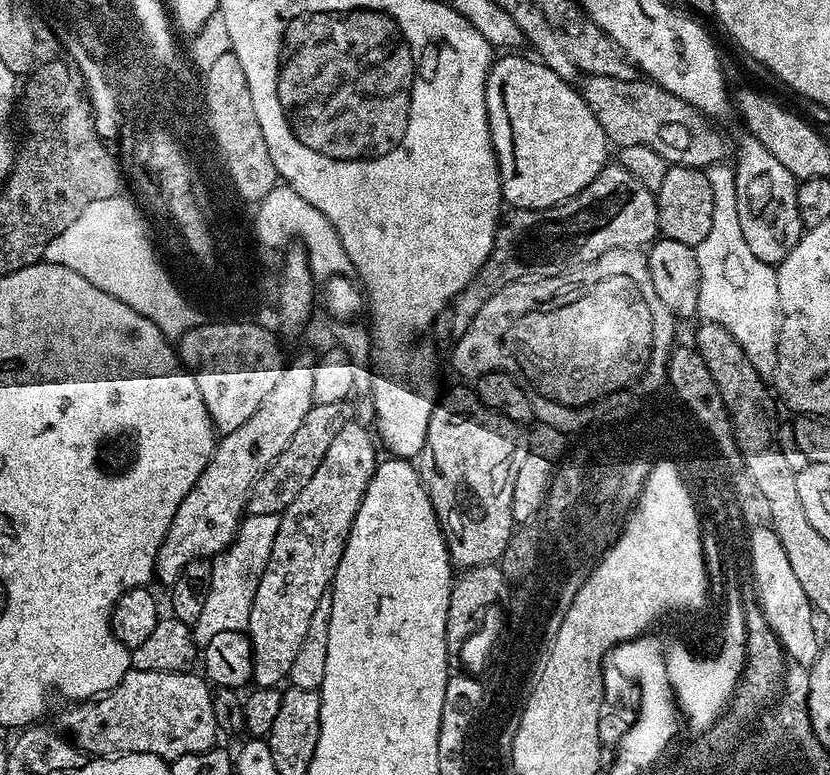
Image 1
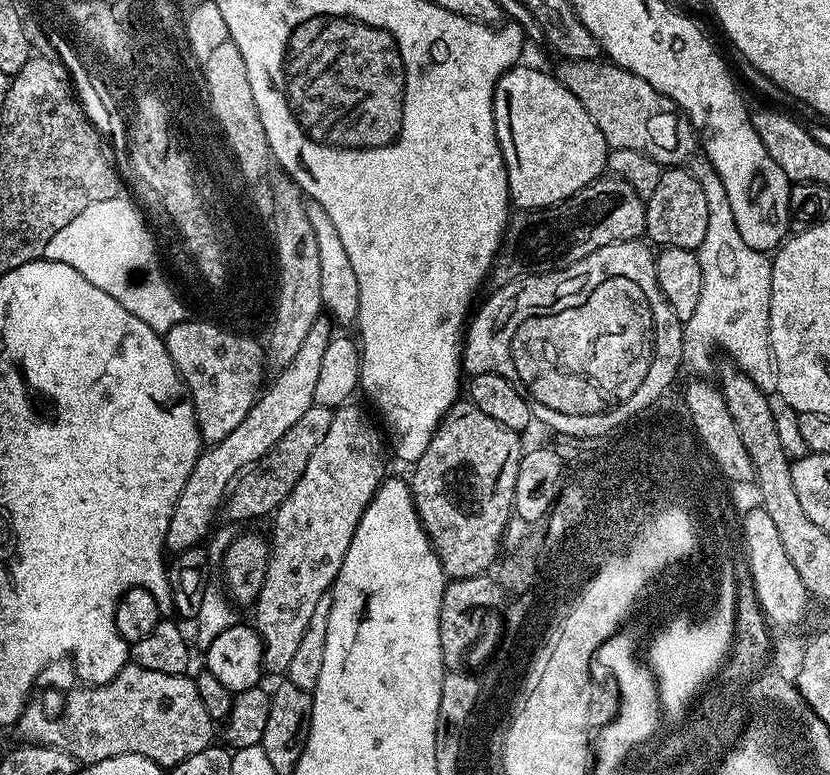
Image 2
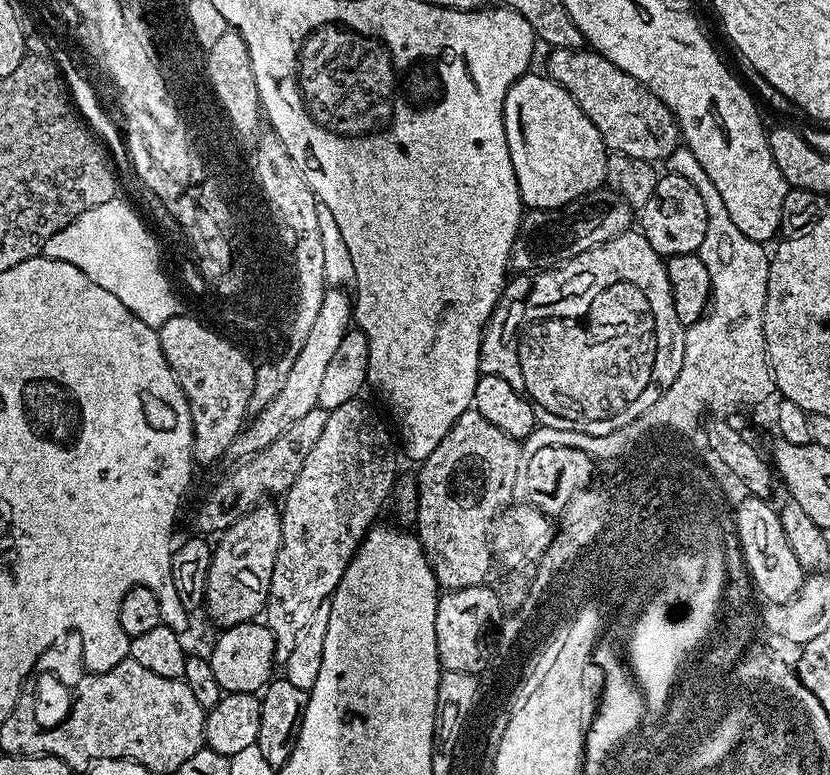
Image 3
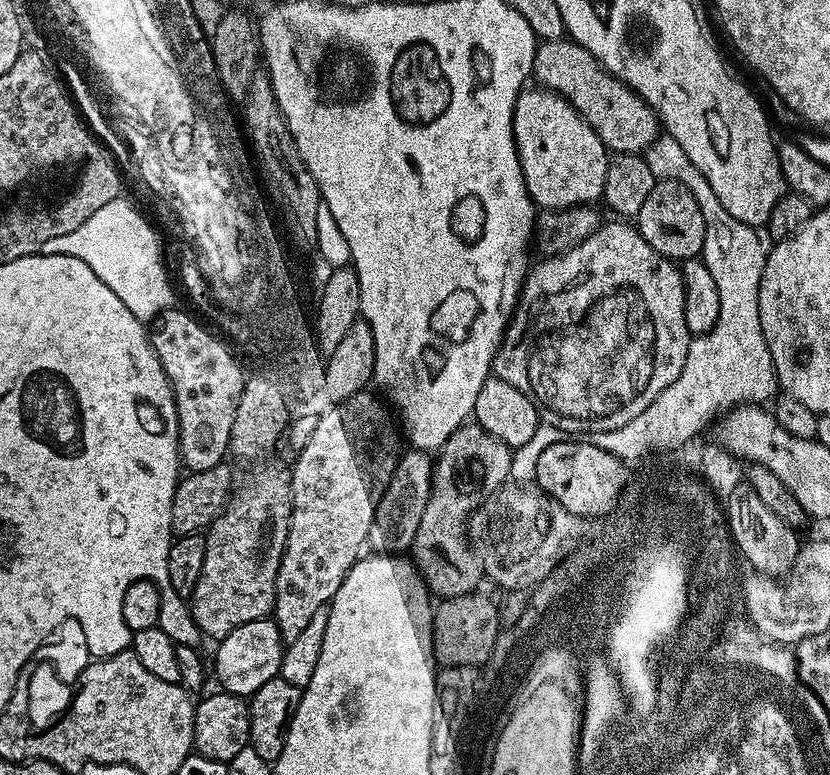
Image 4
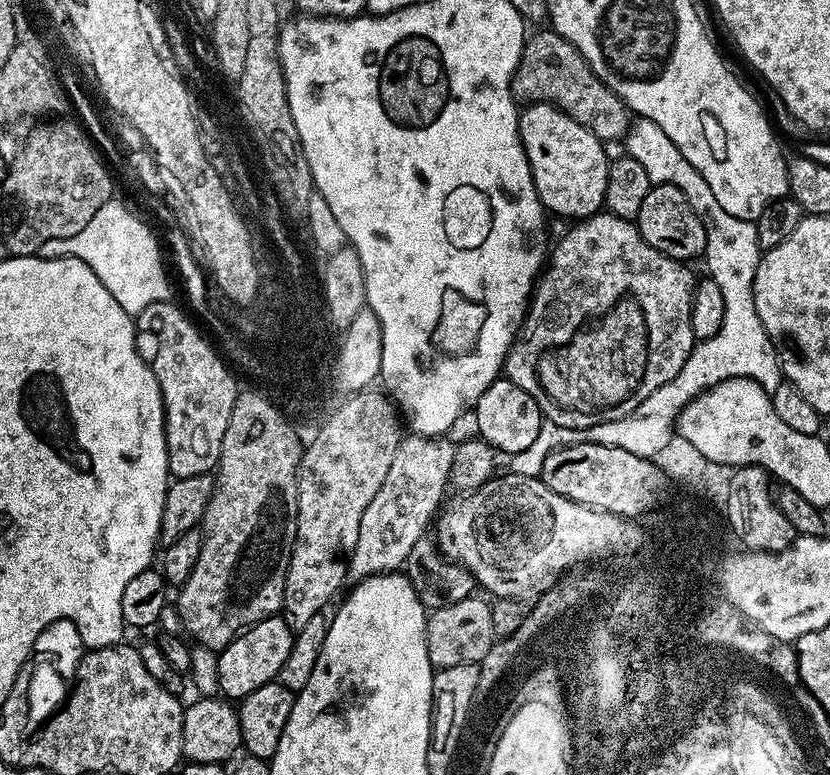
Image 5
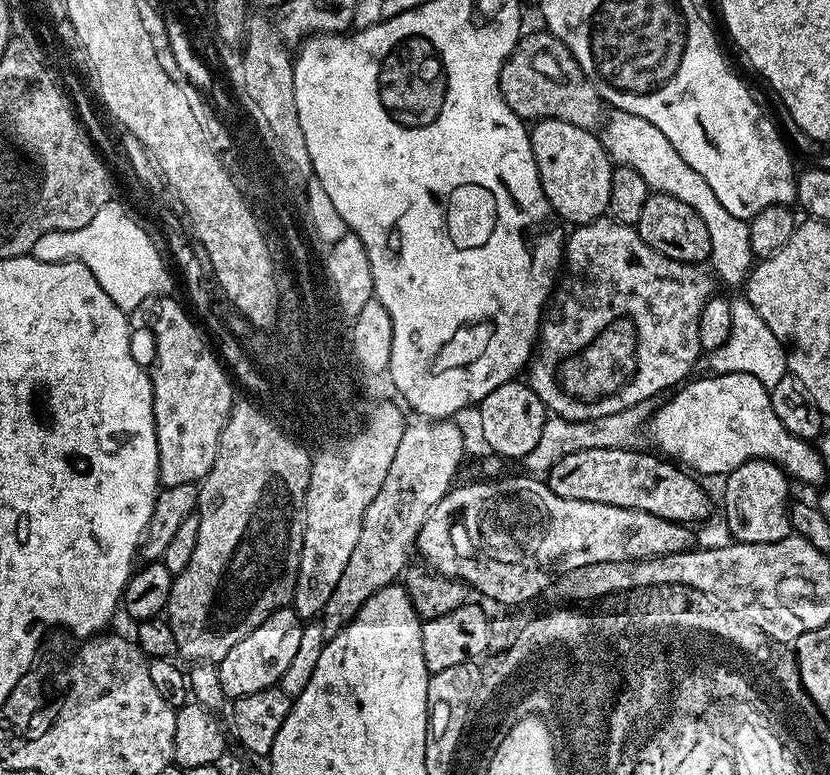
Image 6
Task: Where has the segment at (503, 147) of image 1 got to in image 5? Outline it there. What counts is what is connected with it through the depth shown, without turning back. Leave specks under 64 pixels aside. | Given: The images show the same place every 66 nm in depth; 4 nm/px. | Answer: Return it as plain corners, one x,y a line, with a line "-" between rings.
529,103
528,108
519,113
520,141
526,150
526,158
530,162
530,170
534,178
534,186
538,190
538,198
549,213
557,212
560,216
576,216
572,218
587,218
595,216
604,208
606,194
606,178
610,156
604,153
605,145
586,126
574,122
565,112
553,104

